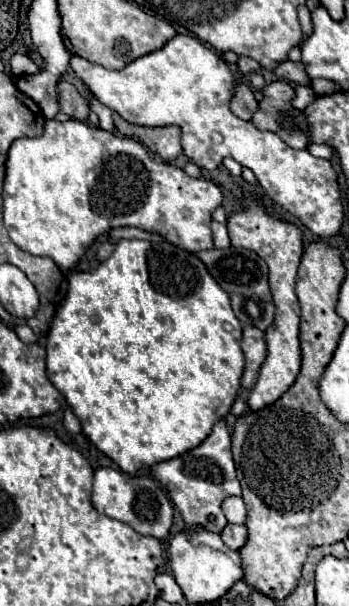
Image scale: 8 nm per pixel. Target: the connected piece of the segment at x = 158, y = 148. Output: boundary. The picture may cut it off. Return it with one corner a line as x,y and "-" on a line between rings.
117,113
113,115
115,127
121,135
137,139
139,143
143,143
149,151
157,153
163,161
173,161
179,153
181,153
181,129
175,125
169,127
141,127
141,125
133,125
125,119
121,119

